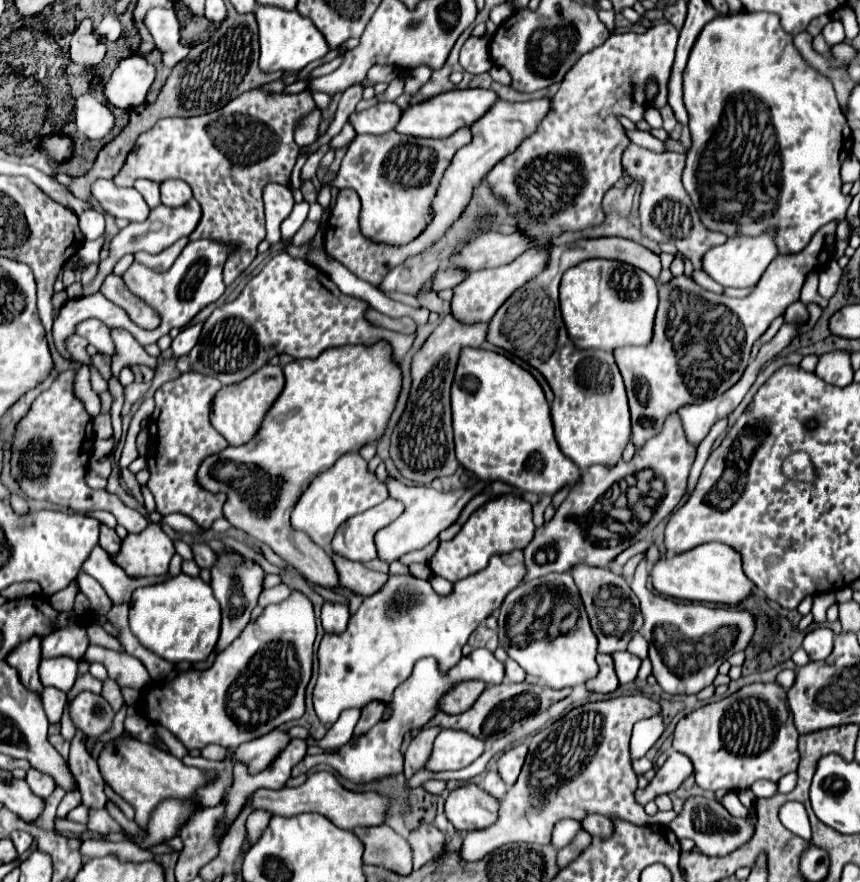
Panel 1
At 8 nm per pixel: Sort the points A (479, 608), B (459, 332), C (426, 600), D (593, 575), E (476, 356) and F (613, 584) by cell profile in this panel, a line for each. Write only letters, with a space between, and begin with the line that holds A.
A C
B
D F
E

